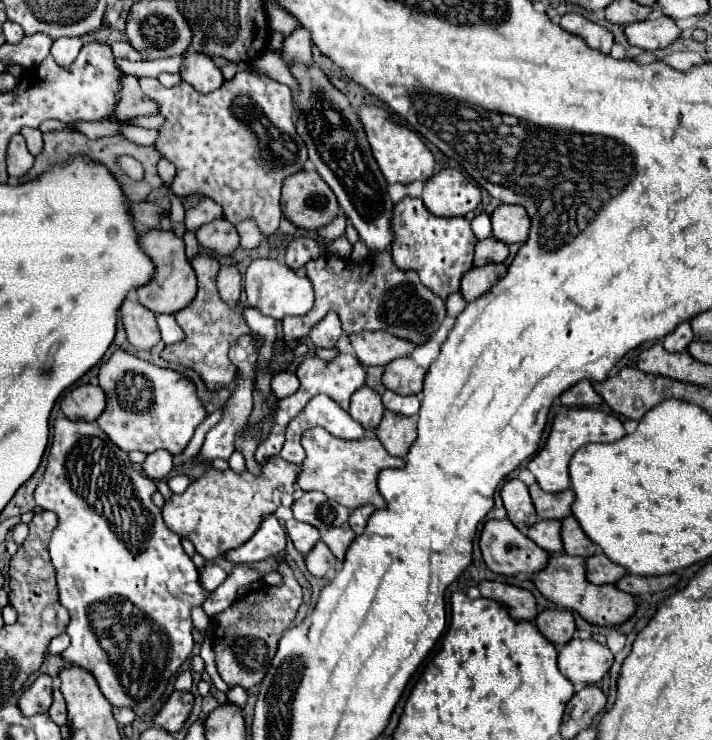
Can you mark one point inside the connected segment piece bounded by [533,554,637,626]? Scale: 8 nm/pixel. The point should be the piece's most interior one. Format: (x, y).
(564, 582)

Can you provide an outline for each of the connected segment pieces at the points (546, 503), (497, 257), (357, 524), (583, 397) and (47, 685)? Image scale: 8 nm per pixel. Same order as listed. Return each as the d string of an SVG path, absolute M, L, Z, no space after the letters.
M539 484L529 486L529 494L533 498L533 504L537 508L539 518L553 518L553 520L563 520L565 516L571 516L571 506L575 500L575 492L563 490L561 494L547 494L539 488Z
M493 236L491 238L485 238L485 240L479 240L477 242L477 248L475 248L475 266L485 266L485 264L491 264L491 262L503 262L509 254L509 248L507 244L501 244L501 240L495 240Z
M367 504L367 506L361 506L361 508L357 508L357 510L353 510L353 512L351 512L349 526L353 528L353 532L355 532L355 534L363 534L365 524L367 524L367 518L373 514L373 510L375 510L375 506Z
M581 380L561 394L563 406L595 406L601 402L601 396L593 390L589 380Z
M41 674L19 698L19 708L25 716L45 714L51 706L51 676Z

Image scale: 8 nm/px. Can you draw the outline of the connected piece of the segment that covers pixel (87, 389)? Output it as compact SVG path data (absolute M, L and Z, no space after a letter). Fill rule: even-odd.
M81 384L61 400L61 410L69 420L93 422L99 418L103 408L103 390L93 384Z

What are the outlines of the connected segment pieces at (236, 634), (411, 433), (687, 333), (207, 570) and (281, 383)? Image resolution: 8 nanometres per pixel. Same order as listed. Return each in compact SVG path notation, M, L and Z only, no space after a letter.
M287 560L279 562L277 572L281 574L283 582L279 586L263 584L243 598L235 600L229 610L215 616L217 626L213 630L213 650L219 676L227 682L227 686L243 686L245 690L255 688L267 674L269 664L275 656L279 636L289 628L293 622L297 608L303 600L303 590L293 576L293 570Z
M385 410L385 416L377 428L377 438L381 440L389 454L405 458L411 444L417 438L417 422L415 418Z
M683 322L669 336L663 338L663 346L669 352L683 352L693 342L693 338L695 336L693 336L693 330L691 330L689 322Z
M205 564L205 568L199 574L199 584L201 584L201 588L205 592L213 592L225 582L225 578L227 578L227 574L225 574L225 570L221 566Z
M279 372L279 374L275 374L275 378L271 382L271 390L277 398L287 398L293 392L297 392L297 388L299 388L299 378L291 372Z

